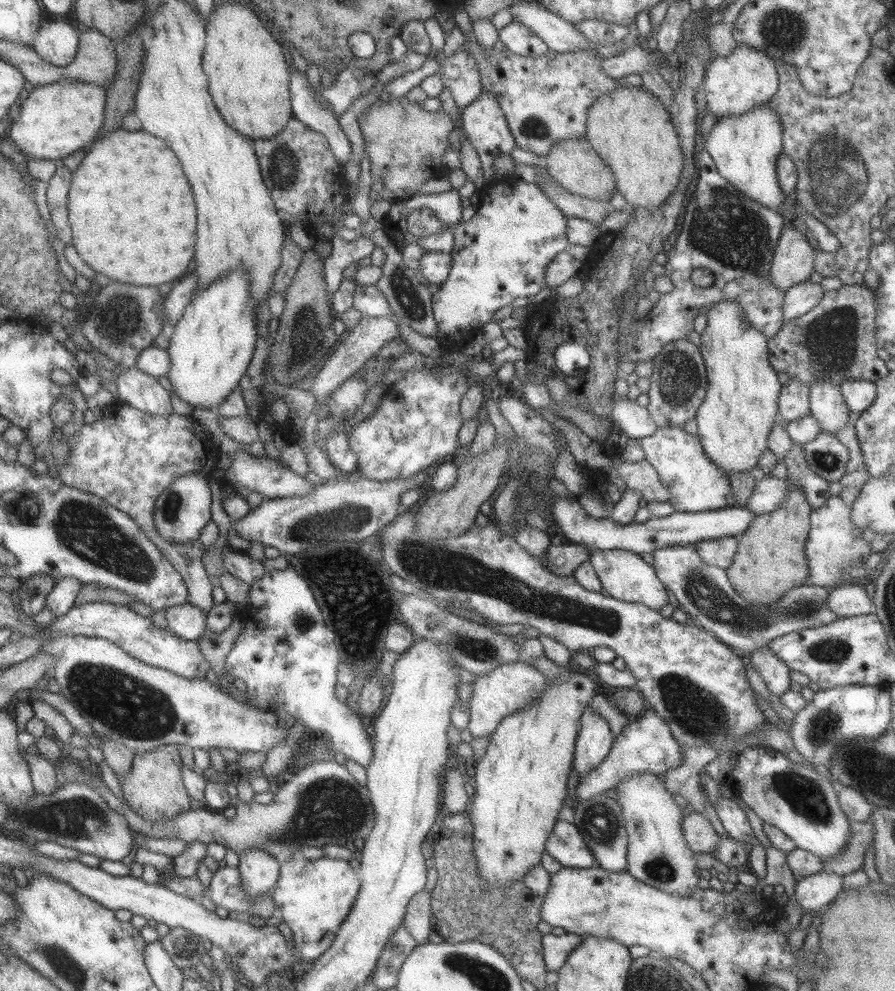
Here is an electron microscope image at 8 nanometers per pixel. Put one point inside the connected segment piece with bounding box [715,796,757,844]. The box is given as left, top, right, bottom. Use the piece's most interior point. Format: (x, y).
(732, 817)

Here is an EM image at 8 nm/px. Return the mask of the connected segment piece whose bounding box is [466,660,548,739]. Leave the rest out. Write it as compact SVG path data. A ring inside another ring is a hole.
M522 660L502 664L488 674L477 674L474 678L474 682L470 684L472 695L466 703L469 708L467 730L473 737L486 739L495 733L499 721L533 703L548 685L547 677Z

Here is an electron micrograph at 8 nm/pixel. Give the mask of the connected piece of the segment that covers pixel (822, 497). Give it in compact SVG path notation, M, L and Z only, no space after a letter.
M794 443L781 461L785 463L790 482L802 492L811 509L823 507L829 500L829 481L817 476L807 464L802 445Z

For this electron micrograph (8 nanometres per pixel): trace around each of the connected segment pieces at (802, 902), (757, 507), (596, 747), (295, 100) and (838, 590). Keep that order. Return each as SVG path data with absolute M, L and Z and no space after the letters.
M822 868L796 881L794 896L803 912L814 911L818 914L842 892L841 884L842 876Z
M767 475L756 481L753 492L747 503L742 508L757 515L765 515L777 509L783 503L784 496L788 493L785 479L778 479Z
M587 707L580 718L580 729L575 738L572 769L578 779L591 773L607 757L614 741L609 724L596 710Z
M297 69L290 70L288 91L290 94L290 109L294 117L303 122L307 128L326 138L330 151L342 166L349 158L349 141L337 121L338 117L331 109L323 107L313 99L306 76Z
M845 583L833 587L826 596L825 604L839 619L874 612L874 604L867 597L864 586L858 583Z

